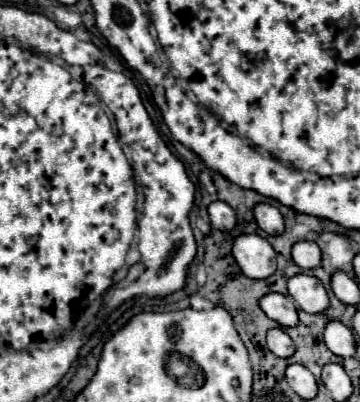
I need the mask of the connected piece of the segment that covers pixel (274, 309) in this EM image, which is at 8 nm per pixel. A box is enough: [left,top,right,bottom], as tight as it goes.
[260,292,298,326]

